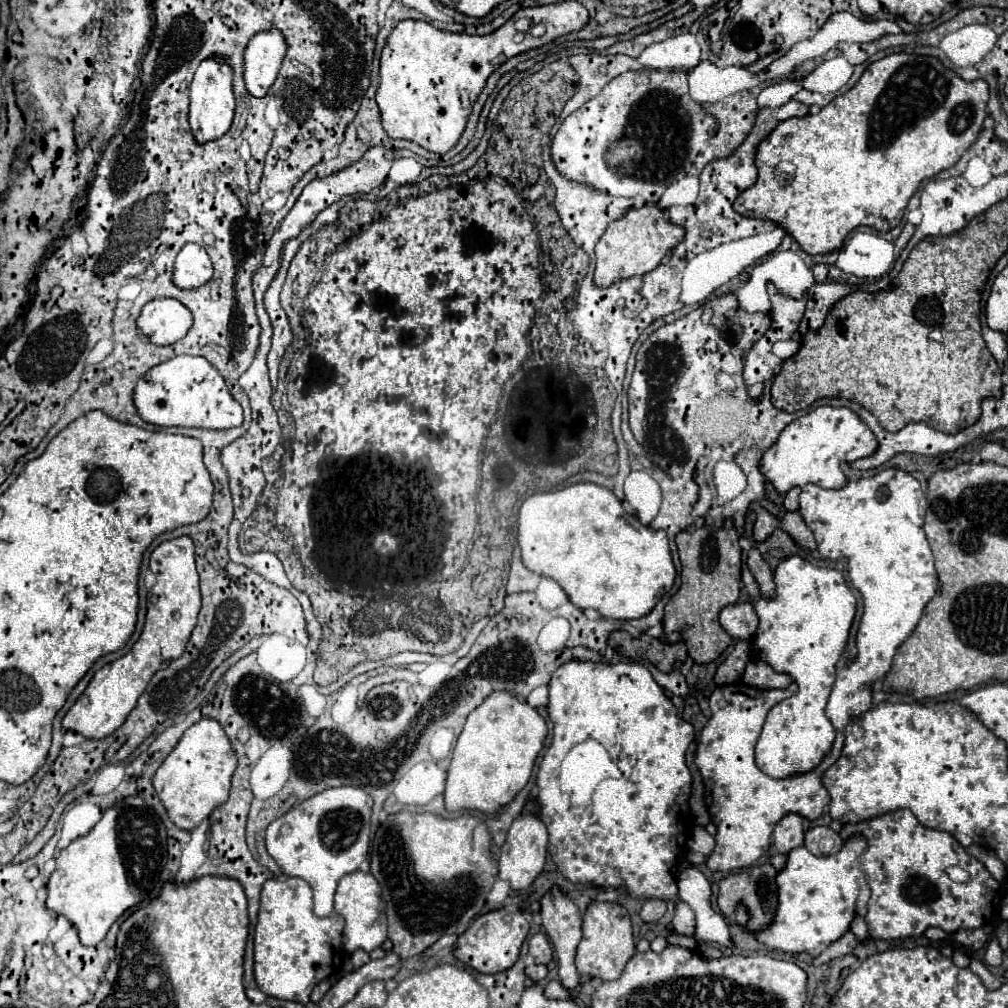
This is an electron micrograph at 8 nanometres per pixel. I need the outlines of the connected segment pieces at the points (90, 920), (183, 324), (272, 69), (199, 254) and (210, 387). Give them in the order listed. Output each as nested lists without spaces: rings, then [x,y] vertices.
[[[129,796],[117,802],[115,806],[103,810],[97,826],[77,840],[73,840],[59,856],[57,868],[47,882],[47,908],[55,914],[63,914],[79,932],[83,946],[99,944],[113,922],[123,916],[125,910],[143,902],[147,892],[157,884],[159,874],[167,862],[167,832],[153,808],[149,808],[143,798]]]
[[[157,298],[145,304],[137,326],[153,344],[167,346],[181,340],[193,324],[189,308],[175,298]]]
[[[269,28],[257,32],[245,50],[245,84],[249,94],[261,98],[275,82],[281,62],[287,52],[287,42],[281,30]]]
[[[185,244],[175,260],[173,282],[179,288],[199,288],[213,276],[213,264],[201,244]]]
[[[175,356],[153,366],[135,388],[135,406],[145,422],[227,430],[243,424],[243,408],[229,394],[223,376],[203,356]]]

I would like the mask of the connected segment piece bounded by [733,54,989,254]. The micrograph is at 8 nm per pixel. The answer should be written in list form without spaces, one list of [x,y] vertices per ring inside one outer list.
[[[913,54],[885,56],[885,58],[869,64],[867,70],[863,72],[863,76],[859,78],[859,82],[849,92],[833,98],[819,114],[815,114],[815,116],[807,114],[803,118],[789,118],[789,120],[781,122],[759,144],[757,156],[755,156],[755,166],[759,170],[759,178],[751,188],[747,188],[745,192],[741,192],[737,196],[737,200],[733,202],[733,210],[741,216],[747,216],[747,218],[763,218],[763,220],[775,222],[785,232],[789,232],[807,254],[829,254],[833,250],[839,250],[843,246],[847,234],[859,226],[871,226],[879,232],[889,232],[903,220],[903,212],[907,208],[907,202],[919,190],[919,184],[923,180],[937,176],[941,170],[955,166],[959,162],[959,158],[963,156],[963,152],[977,140],[977,134],[981,132],[981,124],[987,116],[987,100],[989,100],[989,88],[987,88],[985,80],[965,82],[963,78],[959,78],[953,70],[945,68],[933,56],[913,56]]]

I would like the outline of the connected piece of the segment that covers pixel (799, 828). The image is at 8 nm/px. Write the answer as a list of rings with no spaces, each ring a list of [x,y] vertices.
[[[787,814],[773,830],[773,846],[785,856],[789,854],[789,850],[803,846],[803,838],[803,818],[797,814]]]

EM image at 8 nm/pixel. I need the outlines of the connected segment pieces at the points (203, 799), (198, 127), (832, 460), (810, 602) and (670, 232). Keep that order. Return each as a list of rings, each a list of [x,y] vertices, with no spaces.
[[[203,718],[183,734],[175,750],[159,766],[153,776],[153,786],[173,824],[181,830],[193,830],[229,798],[235,768],[237,756],[225,730],[217,720]]]
[[[221,56],[205,58],[189,86],[191,92],[191,110],[189,110],[189,124],[193,130],[193,136],[197,142],[207,142],[221,138],[231,122],[233,122],[233,110],[235,110],[235,94],[233,94],[233,68],[223,62]]]
[[[819,406],[807,416],[791,422],[781,438],[771,446],[761,458],[761,472],[779,490],[789,492],[795,486],[805,486],[807,482],[821,488],[841,488],[845,486],[845,474],[841,464],[853,462],[873,454],[877,440],[873,432],[861,422],[861,418],[849,408]]]
[[[789,556],[773,572],[777,596],[755,604],[759,630],[753,658],[765,658],[775,670],[791,674],[798,691],[775,705],[767,714],[761,738],[755,746],[757,766],[773,776],[787,778],[809,772],[831,750],[835,728],[825,713],[825,704],[835,682],[835,662],[845,648],[857,600],[837,570],[817,568],[801,556]]]
[[[645,204],[643,208],[631,208],[623,218],[615,220],[601,240],[595,246],[595,286],[609,288],[619,280],[631,278],[631,276],[643,276],[657,268],[661,260],[683,240],[685,230],[677,224],[671,224],[663,210],[659,210],[653,204]]]

